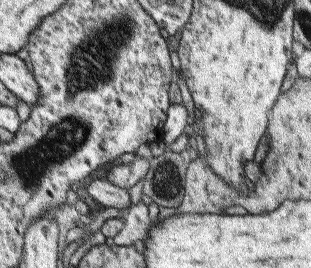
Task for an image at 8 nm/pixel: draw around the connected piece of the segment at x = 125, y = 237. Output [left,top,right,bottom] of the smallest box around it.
[110,202,150,246]

